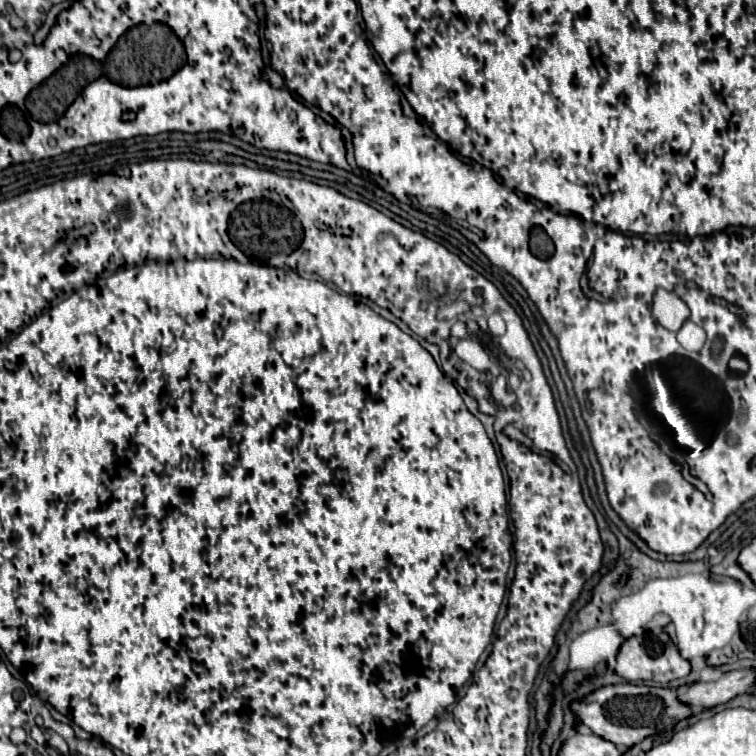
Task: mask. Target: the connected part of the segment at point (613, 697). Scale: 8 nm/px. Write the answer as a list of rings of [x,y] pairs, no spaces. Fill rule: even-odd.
[[[616,684],[602,686],[582,700],[574,700],[570,704],[576,718],[588,726],[594,734],[602,736],[608,742],[622,744],[626,748],[638,744],[646,736],[664,734],[674,728],[674,724],[692,714],[690,706],[684,706],[676,698],[676,690],[672,688],[656,688],[656,686],[634,686],[634,684]]]

